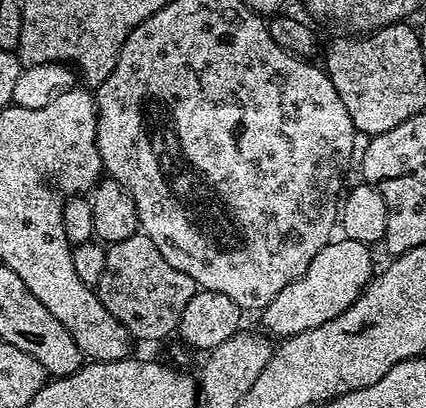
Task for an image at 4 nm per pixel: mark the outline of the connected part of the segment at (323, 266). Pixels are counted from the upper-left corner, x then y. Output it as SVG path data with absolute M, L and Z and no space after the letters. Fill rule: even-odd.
M343 236L326 243L322 252L318 252L318 256L314 256L314 260L310 260L310 268L306 268L306 272L302 272L302 276L298 276L298 280L286 284L286 288L282 288L282 292L278 292L278 296L274 296L274 300L270 300L270 304L266 304L266 308L259 311L258 318L260 318L261 324L269 330L265 331L273 339L283 340L298 332L310 332L310 328L318 328L318 324L326 324L326 320L334 320L334 316L338 316L346 308L350 308L350 304L354 304L356 297L372 281L374 277L372 253L374 253L373 247Z

